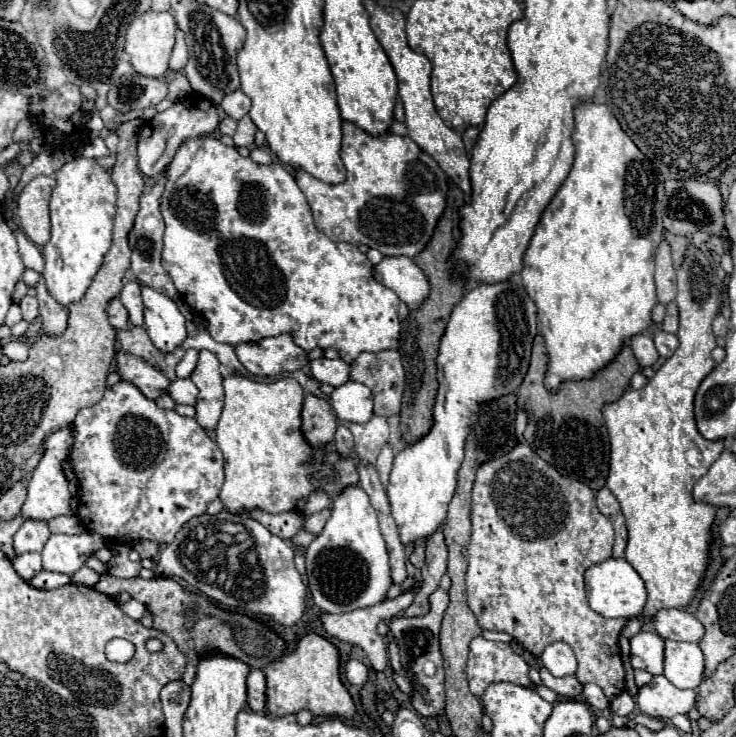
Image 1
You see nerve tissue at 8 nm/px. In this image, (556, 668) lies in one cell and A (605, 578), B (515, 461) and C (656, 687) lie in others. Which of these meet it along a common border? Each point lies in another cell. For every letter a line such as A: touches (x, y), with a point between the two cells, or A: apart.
A: apart
B: touches (569, 647)
C: apart

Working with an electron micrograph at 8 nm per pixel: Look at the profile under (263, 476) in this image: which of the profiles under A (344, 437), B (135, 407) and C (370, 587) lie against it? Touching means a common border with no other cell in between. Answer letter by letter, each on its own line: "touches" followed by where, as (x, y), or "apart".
A: touches (342, 456)
B: touches (223, 466)
C: touches (344, 488)

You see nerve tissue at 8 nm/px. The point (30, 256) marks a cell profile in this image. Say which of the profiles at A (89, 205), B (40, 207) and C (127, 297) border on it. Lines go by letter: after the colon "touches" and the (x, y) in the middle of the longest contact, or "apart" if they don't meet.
A: touches (43, 259)
B: touches (29, 238)
C: apart

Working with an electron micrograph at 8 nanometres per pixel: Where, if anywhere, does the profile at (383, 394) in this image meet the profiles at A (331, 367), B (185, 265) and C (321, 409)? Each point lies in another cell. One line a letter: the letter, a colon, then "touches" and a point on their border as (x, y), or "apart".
A: touches (349, 372)
B: touches (373, 352)
C: apart

